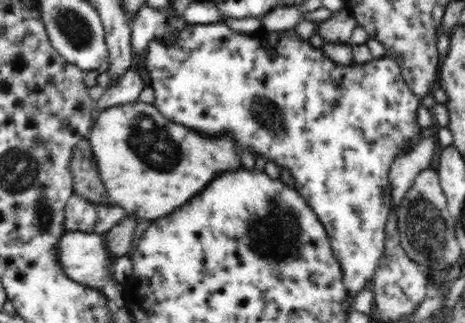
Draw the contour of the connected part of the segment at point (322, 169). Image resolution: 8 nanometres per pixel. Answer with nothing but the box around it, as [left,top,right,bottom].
[146,22,420,297]

